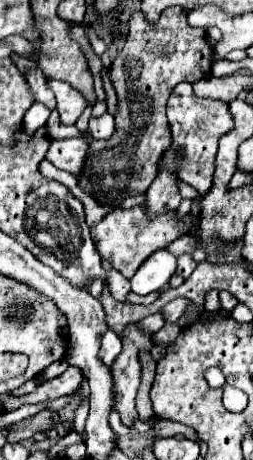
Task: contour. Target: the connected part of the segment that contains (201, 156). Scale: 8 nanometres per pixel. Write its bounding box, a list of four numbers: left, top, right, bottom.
[168,83,232,193]

